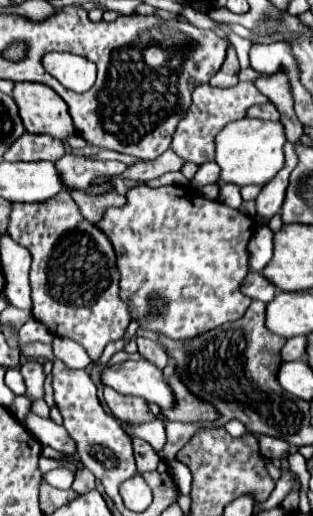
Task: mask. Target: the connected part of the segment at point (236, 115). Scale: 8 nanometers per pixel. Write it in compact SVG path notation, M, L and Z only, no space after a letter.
M239 82L233 88L213 88L209 84L199 86L193 92L193 104L187 112L187 116L179 122L177 132L173 136L171 148L185 158L187 162L195 162L195 164L205 164L209 160L215 160L215 136L217 132L221 132L221 128L227 122L235 122L241 120L245 116L245 110L253 104L263 104L267 102L265 96L255 88L253 82Z

